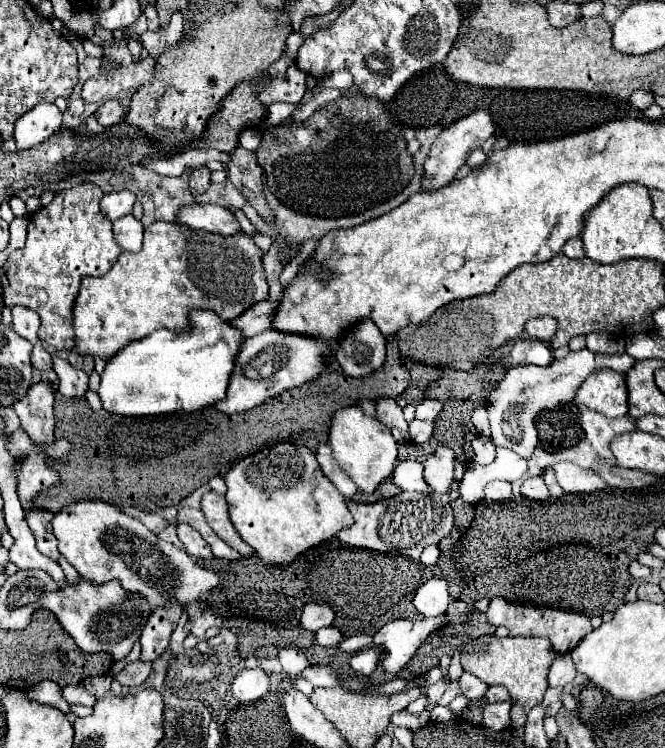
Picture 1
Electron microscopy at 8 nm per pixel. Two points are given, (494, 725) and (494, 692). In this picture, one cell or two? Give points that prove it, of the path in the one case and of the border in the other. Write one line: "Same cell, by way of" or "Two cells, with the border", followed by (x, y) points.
Two cells, with the border (483, 705), (499, 703), (503, 701), (512, 702)

